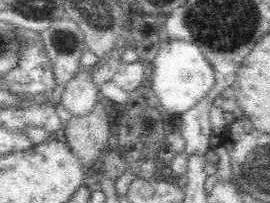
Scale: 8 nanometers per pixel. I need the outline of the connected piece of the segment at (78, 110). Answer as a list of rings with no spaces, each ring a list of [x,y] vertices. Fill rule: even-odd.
[[[82,67],[74,78],[67,81],[61,94],[60,103],[70,111],[72,118],[90,115],[101,97],[99,90],[91,82],[90,71],[93,72],[93,68]]]

